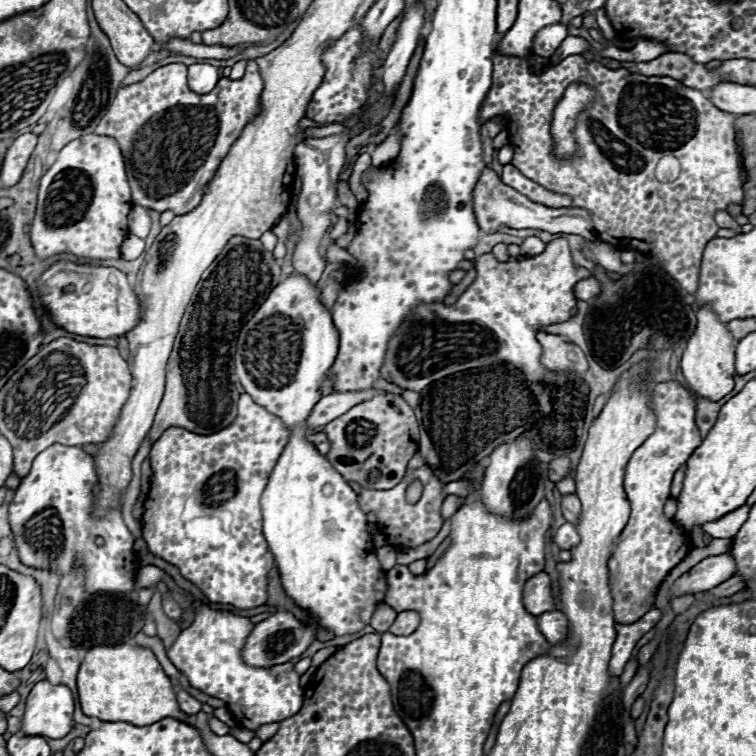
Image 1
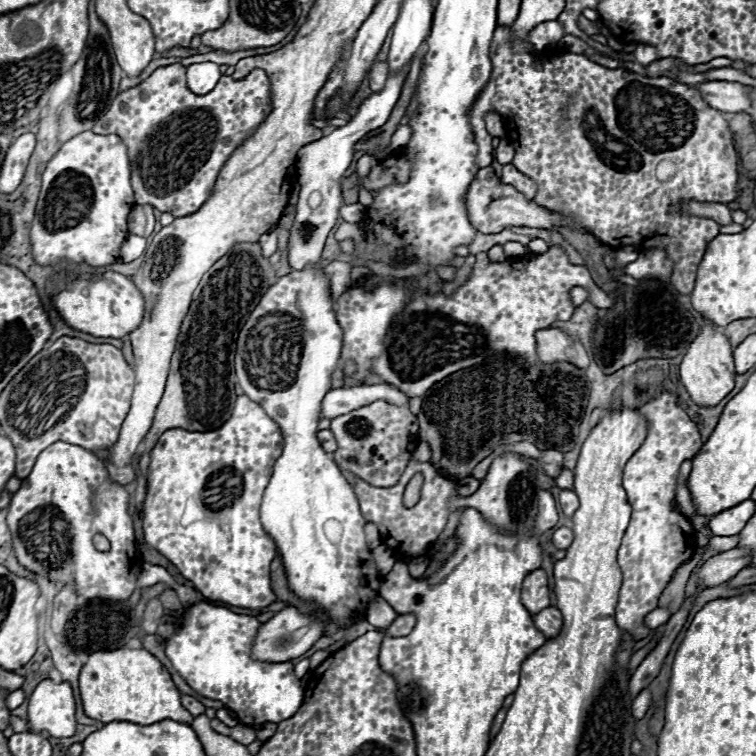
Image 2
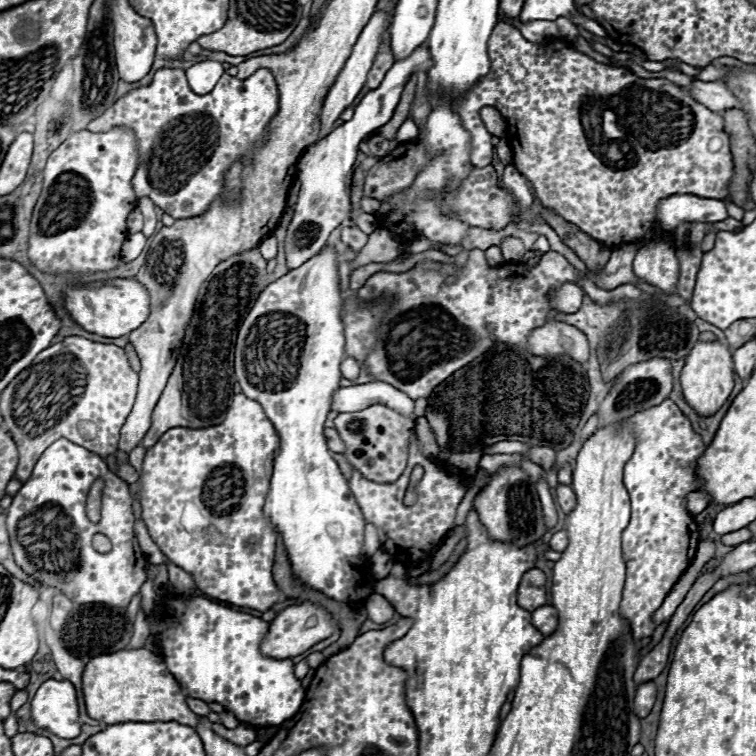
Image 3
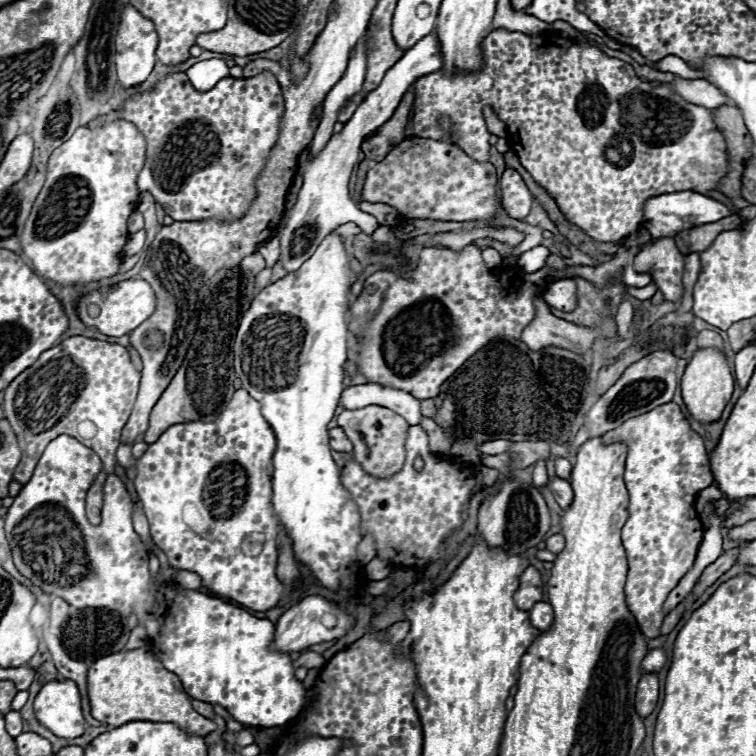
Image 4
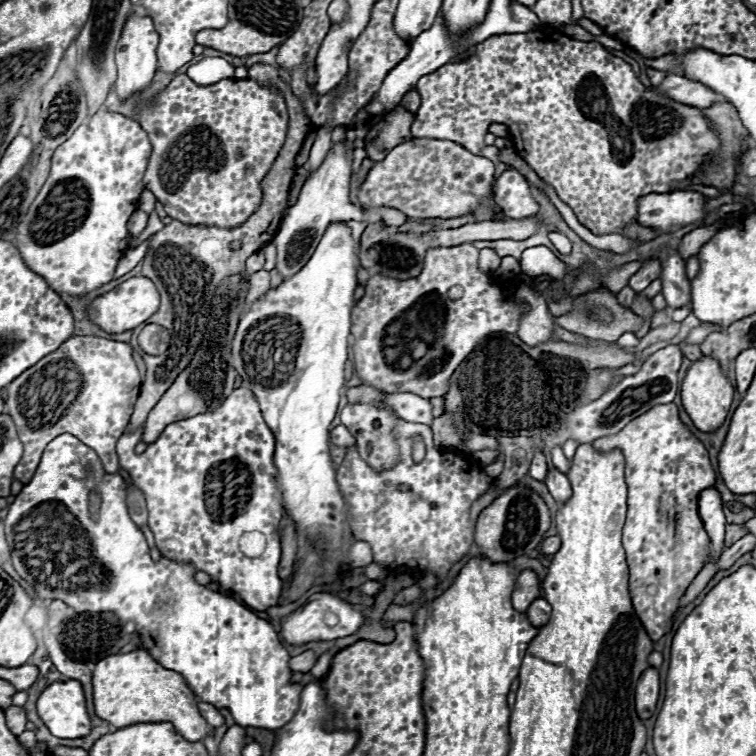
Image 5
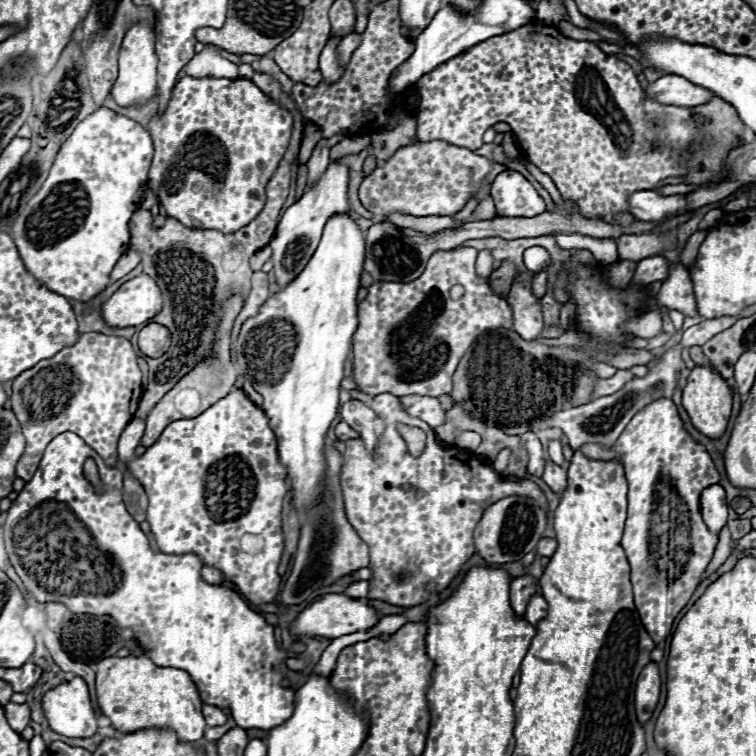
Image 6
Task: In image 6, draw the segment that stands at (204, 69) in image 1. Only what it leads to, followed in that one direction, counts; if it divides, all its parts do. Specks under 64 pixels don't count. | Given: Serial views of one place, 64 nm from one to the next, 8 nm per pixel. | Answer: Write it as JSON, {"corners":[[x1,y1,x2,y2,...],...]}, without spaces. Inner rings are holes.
{"corners":[[208,44,202,52,194,54,194,58,184,66,184,72,188,76,196,76,196,78,204,78,204,76,238,78,238,64,226,60,220,54,218,46]]}

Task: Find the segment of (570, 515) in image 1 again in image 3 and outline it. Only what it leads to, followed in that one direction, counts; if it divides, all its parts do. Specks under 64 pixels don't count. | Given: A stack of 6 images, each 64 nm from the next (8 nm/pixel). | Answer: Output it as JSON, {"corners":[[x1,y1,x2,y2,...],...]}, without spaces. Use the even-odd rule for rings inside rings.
{"corners":[[558,484,558,486,556,486,556,502,558,502,560,508,568,514,568,512,576,506,576,496,574,496,572,488,566,486,566,484]]}

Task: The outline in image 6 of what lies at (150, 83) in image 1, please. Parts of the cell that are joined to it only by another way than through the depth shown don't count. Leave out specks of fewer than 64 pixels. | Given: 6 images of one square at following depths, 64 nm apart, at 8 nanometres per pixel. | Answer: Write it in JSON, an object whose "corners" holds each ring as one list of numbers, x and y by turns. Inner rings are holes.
{"corners":[[184,76,176,82,166,112,148,124,156,150,148,182,152,190,158,192,168,216,180,220,186,228,234,234,242,226,248,226,264,208,266,184,290,146,292,124,294,118,290,110,280,108,252,80]]}

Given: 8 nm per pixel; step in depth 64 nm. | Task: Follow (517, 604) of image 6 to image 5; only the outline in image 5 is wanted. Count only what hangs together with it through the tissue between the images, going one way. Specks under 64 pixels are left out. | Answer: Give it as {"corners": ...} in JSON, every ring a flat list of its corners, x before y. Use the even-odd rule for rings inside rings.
{"corners":[[524,570,516,578,516,588,512,592,512,604,518,612,524,612,536,598,540,598,540,580,532,570]]}

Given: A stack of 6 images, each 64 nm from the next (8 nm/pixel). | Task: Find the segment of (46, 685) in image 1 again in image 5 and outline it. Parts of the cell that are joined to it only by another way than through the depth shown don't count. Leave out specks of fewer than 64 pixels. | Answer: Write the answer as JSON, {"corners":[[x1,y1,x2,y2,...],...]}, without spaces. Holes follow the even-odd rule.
{"corners":[[78,680,50,684,38,698,38,714,58,738,84,738,92,732,84,688]]}

